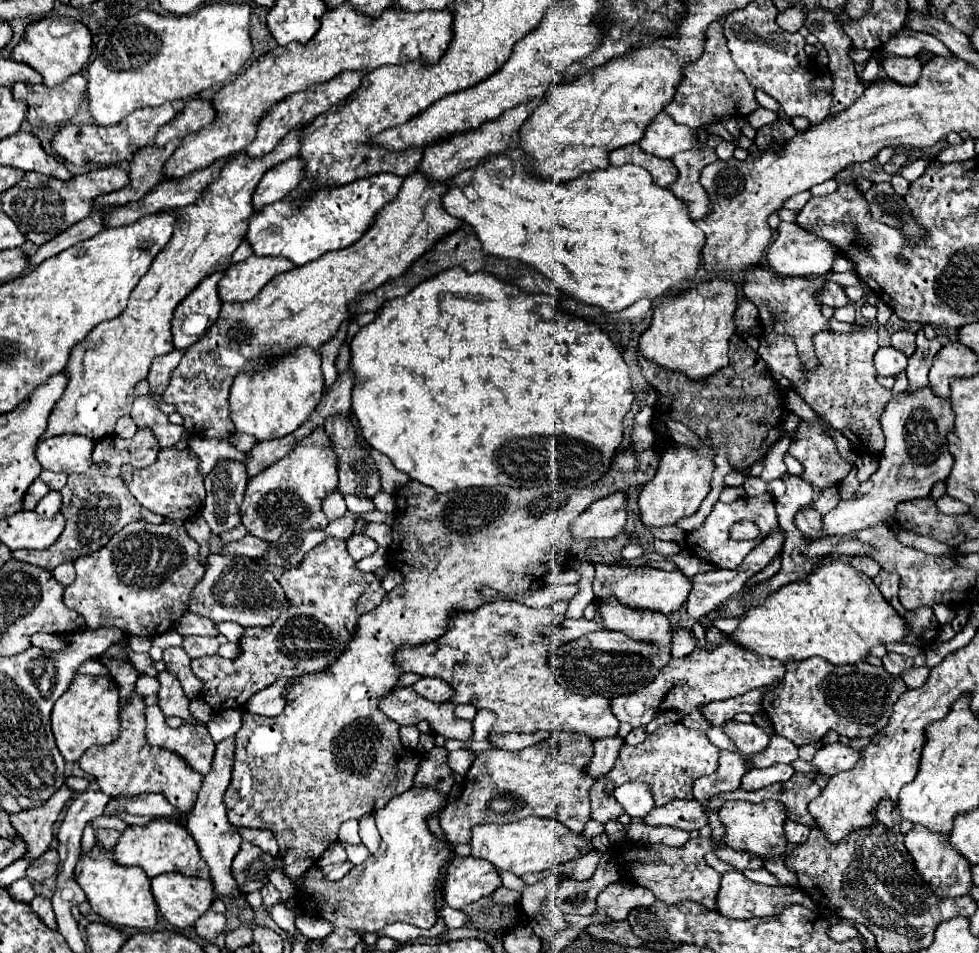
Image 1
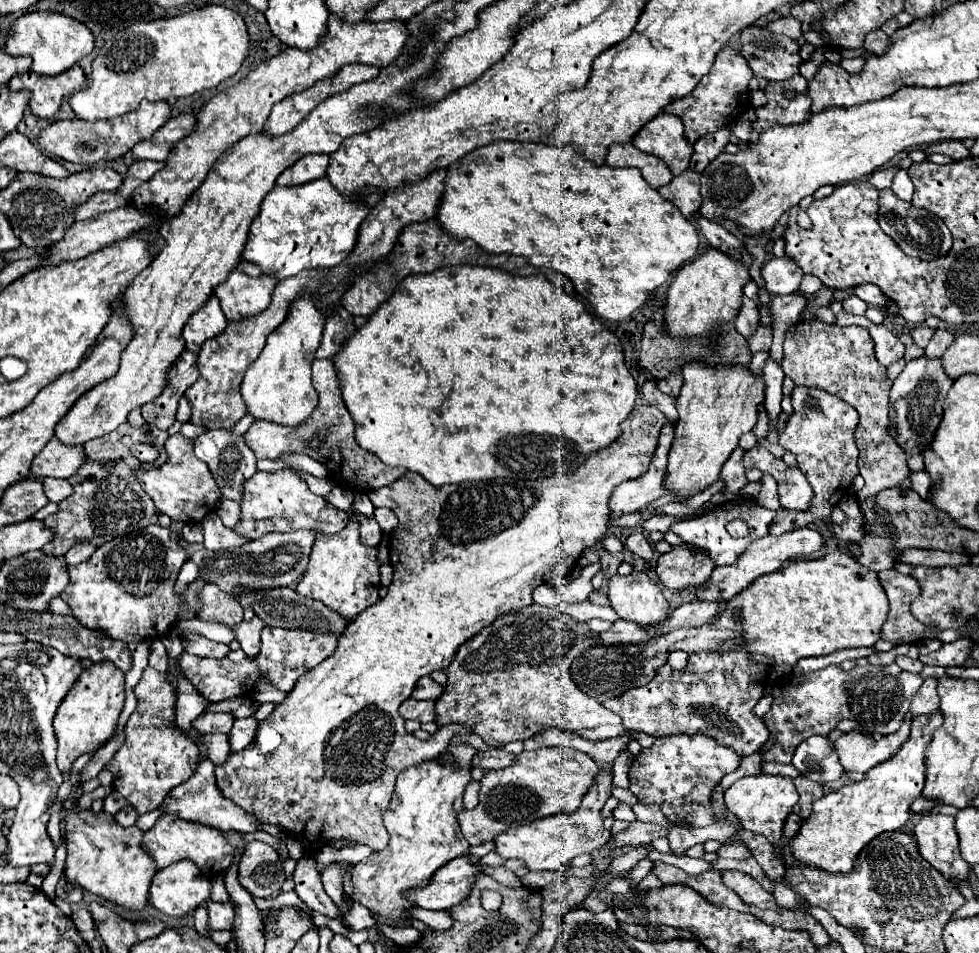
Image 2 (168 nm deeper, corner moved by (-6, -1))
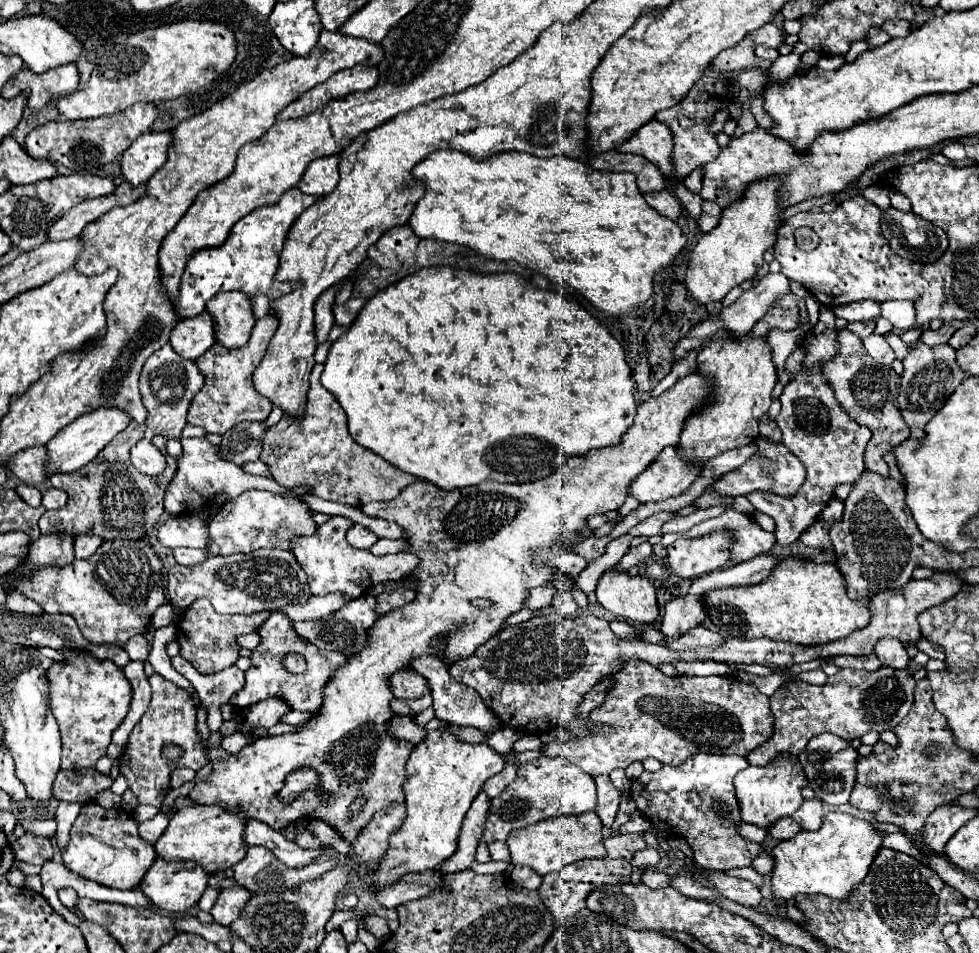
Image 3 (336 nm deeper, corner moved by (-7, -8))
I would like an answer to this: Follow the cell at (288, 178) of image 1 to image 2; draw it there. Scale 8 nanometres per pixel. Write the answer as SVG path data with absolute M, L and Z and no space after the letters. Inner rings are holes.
M305 155L301 157L293 167L285 169L279 179L277 185L303 185L315 179L325 177L329 159L327 155Z

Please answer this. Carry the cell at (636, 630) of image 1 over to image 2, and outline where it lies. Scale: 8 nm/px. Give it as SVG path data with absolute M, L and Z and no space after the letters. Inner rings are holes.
M633 571L627 577L613 575L607 585L607 597L621 619L635 621L643 627L669 617L667 599L645 571Z

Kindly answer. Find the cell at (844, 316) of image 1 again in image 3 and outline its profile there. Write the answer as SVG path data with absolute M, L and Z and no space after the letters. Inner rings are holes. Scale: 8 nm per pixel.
M870 334L868 338L864 338L864 348L868 350L868 354L878 362L878 364L892 364L896 360L894 350L890 348L890 344L886 342L886 336L878 336L878 334Z

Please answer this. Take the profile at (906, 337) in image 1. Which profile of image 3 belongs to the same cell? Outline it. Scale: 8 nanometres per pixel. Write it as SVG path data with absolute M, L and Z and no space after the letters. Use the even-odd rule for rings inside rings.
M944 324L940 330L922 330L922 336L920 336L920 340L924 342L924 344L928 344L928 346L936 346L936 344L944 344L952 334L954 334L954 326L950 326L950 324Z

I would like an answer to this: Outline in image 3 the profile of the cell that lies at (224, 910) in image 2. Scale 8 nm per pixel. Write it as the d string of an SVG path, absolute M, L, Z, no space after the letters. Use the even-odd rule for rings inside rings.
M234 886L230 890L222 890L218 894L214 908L210 910L210 914L214 916L214 922L220 926L230 926L234 920L240 918L242 908L248 902L248 898L250 898L250 892L240 886Z

